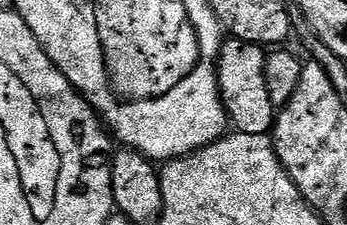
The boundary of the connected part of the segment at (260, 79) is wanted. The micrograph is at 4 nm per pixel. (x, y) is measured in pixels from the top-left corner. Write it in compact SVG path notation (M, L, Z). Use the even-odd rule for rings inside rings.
M229 37L220 47L216 79L229 123L241 134L268 134L276 121L278 110L270 100L270 92L266 92L265 47Z

